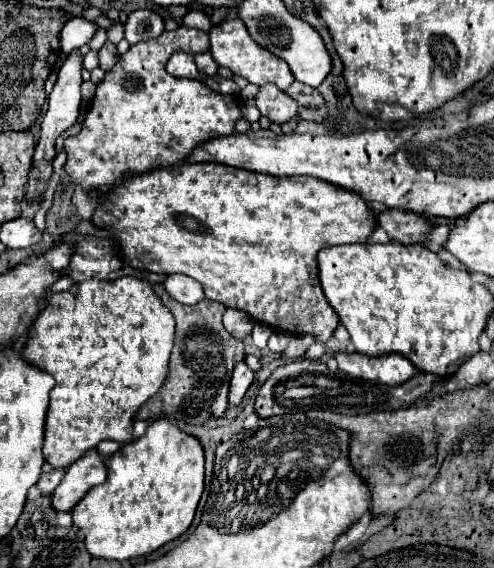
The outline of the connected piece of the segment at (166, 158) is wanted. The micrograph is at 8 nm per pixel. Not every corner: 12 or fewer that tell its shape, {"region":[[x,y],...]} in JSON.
{"region":[[184,26],[98,84],[64,170],[84,192],[232,134],[240,96],[166,72]]}

